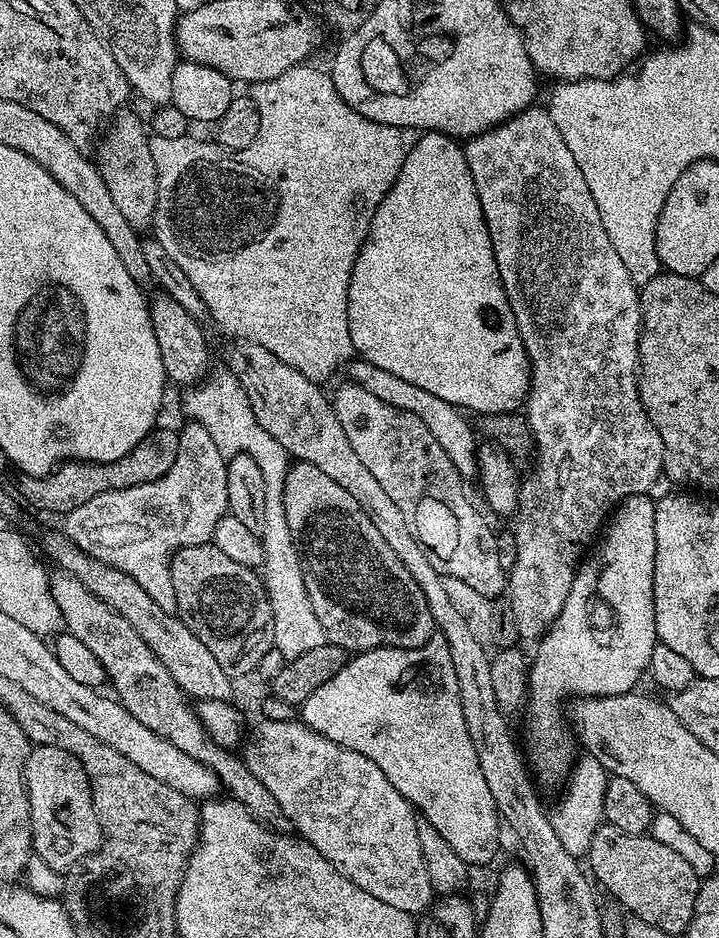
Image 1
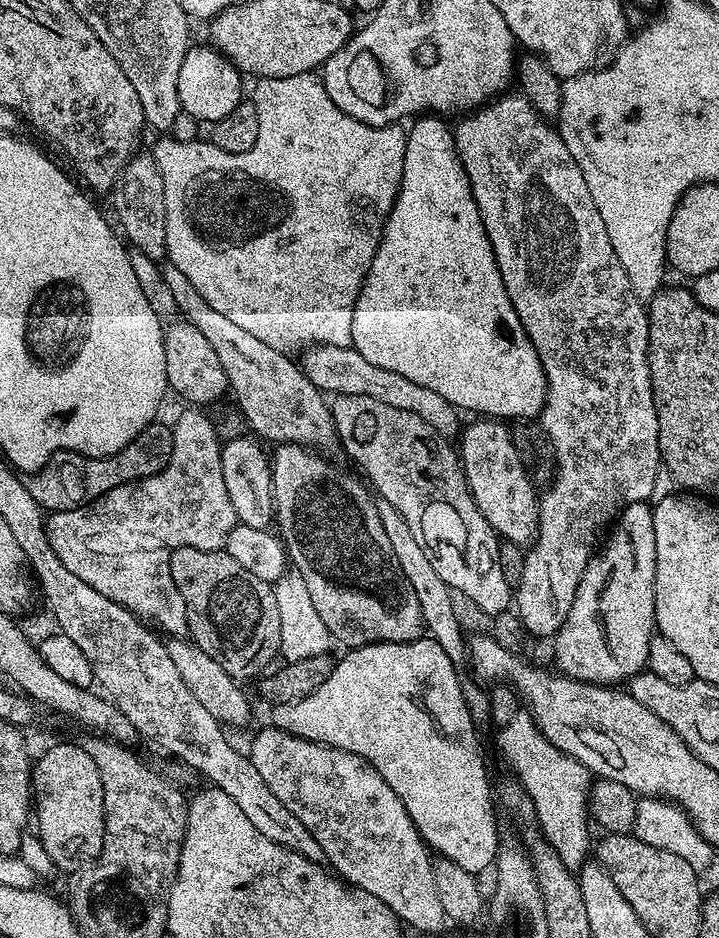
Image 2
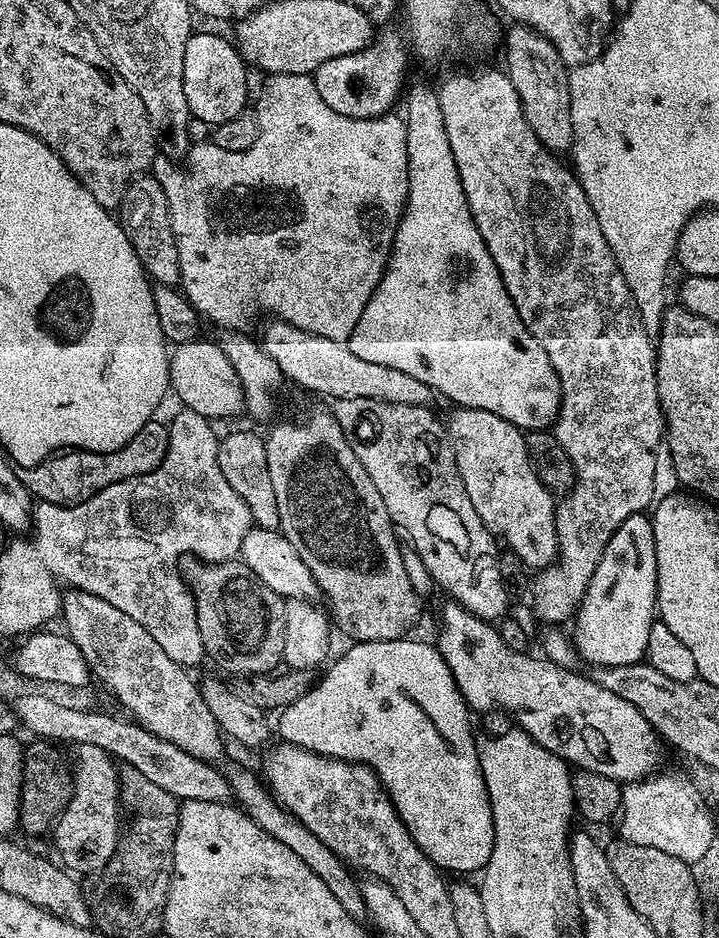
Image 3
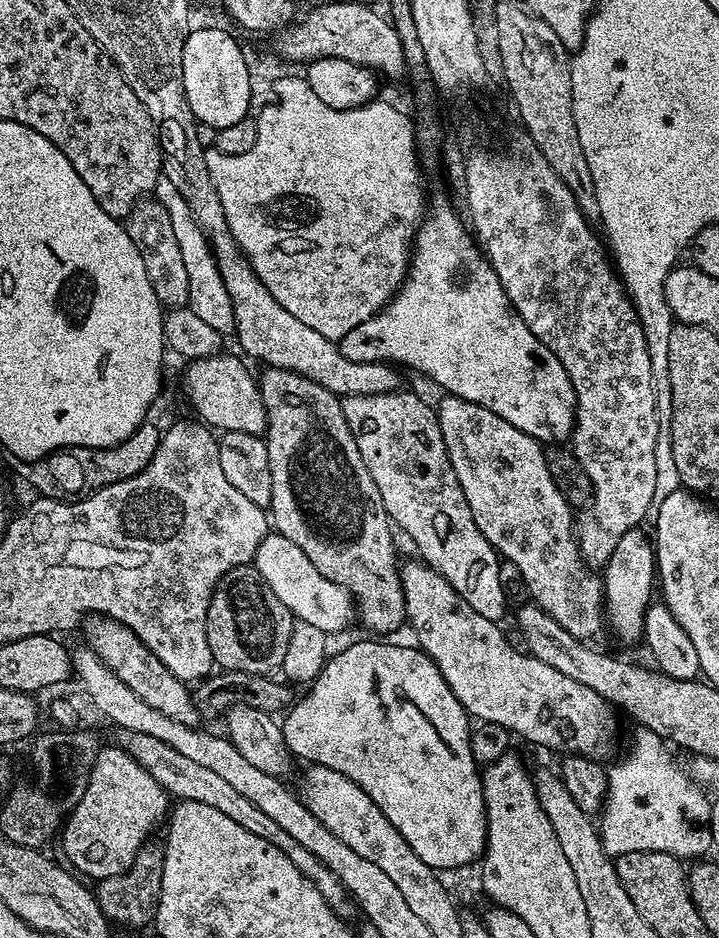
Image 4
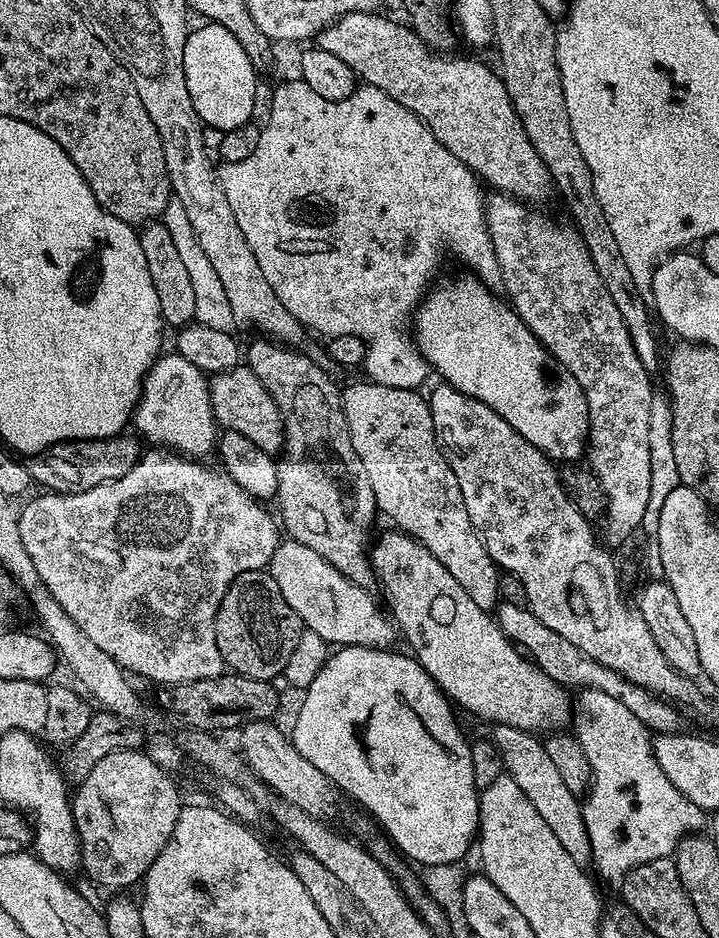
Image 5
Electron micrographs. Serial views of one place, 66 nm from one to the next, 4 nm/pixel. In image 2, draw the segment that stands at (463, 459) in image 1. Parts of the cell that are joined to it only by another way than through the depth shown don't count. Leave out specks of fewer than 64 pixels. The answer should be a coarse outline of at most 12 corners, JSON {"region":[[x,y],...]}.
{"region":[[351,346],[309,347],[304,374],[333,397],[358,394],[416,412],[459,437],[461,413]]}

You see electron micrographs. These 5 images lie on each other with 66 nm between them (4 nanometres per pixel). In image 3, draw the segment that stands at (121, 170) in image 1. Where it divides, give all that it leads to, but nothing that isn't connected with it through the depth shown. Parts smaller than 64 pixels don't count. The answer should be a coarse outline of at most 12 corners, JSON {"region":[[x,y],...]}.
{"region":[[155,176],[133,180],[118,219],[149,281],[179,285],[170,206]]}

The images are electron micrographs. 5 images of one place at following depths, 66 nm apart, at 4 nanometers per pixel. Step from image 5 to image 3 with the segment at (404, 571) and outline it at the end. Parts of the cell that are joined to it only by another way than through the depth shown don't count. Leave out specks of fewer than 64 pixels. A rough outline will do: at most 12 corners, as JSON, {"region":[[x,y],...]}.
{"region":[[440,612],[469,709],[505,708],[557,761],[643,780],[662,744],[591,675]]}

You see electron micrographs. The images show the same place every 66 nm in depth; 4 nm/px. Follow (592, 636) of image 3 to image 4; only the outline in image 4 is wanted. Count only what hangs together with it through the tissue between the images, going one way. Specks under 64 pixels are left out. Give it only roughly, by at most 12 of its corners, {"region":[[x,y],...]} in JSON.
{"region":[[643,527],[622,535],[602,568],[606,624],[644,634],[657,583]]}

